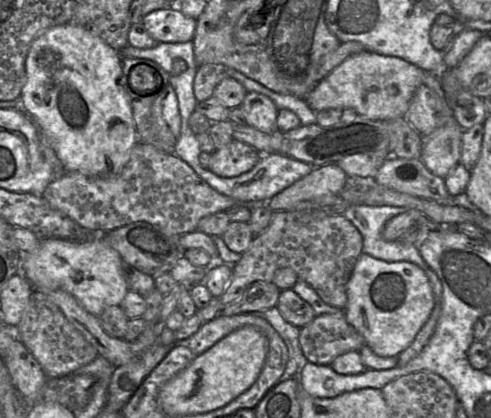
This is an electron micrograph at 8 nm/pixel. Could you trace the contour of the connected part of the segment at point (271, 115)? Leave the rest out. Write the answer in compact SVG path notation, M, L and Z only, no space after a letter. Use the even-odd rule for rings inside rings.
M247 91L240 106L247 125L262 132L273 132L276 129L278 108L266 95Z

